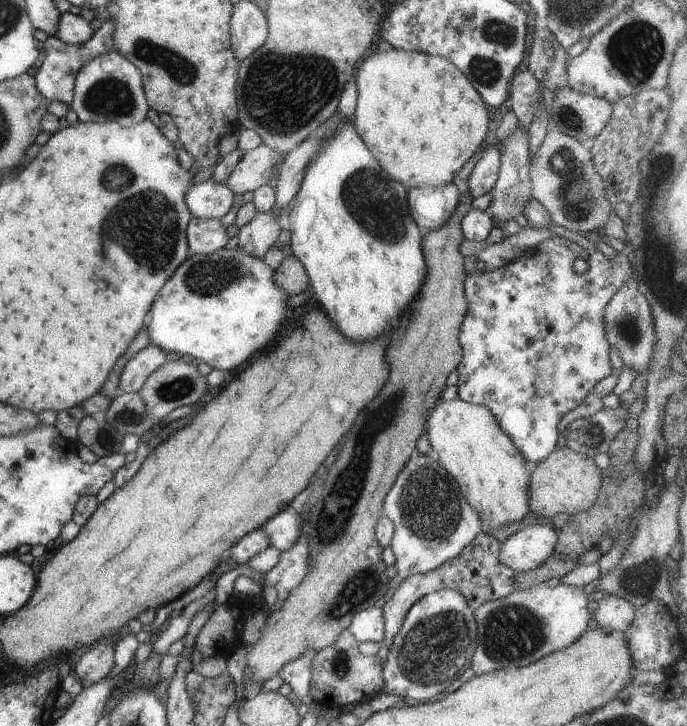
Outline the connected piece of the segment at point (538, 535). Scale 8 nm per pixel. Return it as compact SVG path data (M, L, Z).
M527 520L527 525L500 543L498 560L512 572L528 571L545 562L555 544L557 532L552 525L534 525Z

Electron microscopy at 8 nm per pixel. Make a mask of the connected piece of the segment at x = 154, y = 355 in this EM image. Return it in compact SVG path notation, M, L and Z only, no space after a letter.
M147 344L122 368L118 380L118 393L135 393L143 386L143 382L153 370L159 368L166 360L167 352Z

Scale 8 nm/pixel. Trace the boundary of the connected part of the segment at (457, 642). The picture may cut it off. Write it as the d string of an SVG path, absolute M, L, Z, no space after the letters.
M439 589L421 596L405 614L403 626L400 626L389 645L381 673L383 688L378 694L397 694L405 703L419 703L430 701L437 694L447 690L447 686L470 667L471 655L476 645L473 613L474 611L467 606L465 597L455 589Z

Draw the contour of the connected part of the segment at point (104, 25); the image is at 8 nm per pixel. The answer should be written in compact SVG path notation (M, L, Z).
M108 19L102 20L99 28L93 31L91 38L83 44L63 44L55 36L47 37L43 42L42 59L36 63L39 66L35 76L33 76L37 92L49 101L59 101L69 105L73 98L74 80L79 69L83 68L95 56L113 51L115 51L113 22Z

